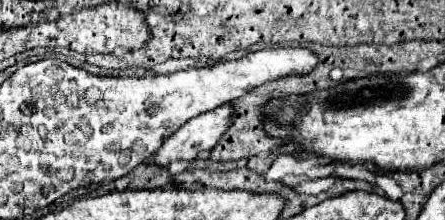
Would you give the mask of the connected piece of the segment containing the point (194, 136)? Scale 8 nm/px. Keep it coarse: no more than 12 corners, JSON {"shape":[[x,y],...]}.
{"shape":[[228,102],[188,120],[148,162],[168,166],[212,150],[230,128]]}

